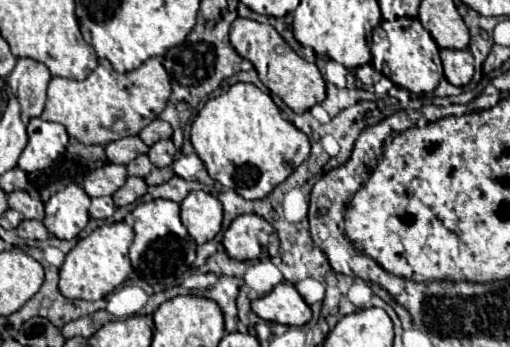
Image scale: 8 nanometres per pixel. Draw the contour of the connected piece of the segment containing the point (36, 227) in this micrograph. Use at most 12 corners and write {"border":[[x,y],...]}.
{"border":[[24,219],[16,233],[24,239],[48,239],[42,221]]}

